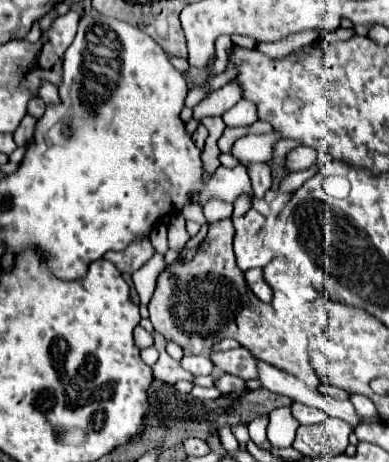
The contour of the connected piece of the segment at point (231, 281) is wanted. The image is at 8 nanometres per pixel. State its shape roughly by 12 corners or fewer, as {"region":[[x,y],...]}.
{"region":[[231,218],[157,276],[153,328],[185,354],[229,336],[315,378],[307,342],[257,300]]}

